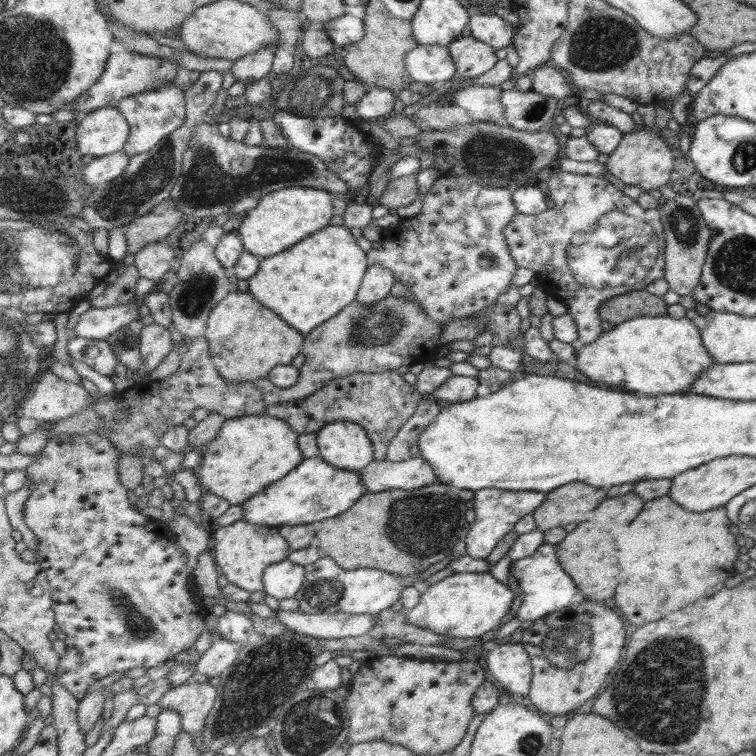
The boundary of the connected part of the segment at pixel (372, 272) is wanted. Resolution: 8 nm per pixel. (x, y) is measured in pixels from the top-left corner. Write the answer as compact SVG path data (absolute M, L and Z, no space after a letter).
M375 264L368 269L363 287L360 289L357 300L370 305L376 304L392 294L396 286L396 275L383 264Z

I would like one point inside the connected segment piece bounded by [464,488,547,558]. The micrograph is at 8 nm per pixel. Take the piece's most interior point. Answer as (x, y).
(498, 511)

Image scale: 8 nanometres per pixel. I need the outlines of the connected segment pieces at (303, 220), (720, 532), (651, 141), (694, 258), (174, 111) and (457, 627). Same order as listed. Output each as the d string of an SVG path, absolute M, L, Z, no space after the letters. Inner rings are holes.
M292 187L271 192L261 198L255 209L246 214L237 233L241 236L248 252L252 252L252 254L256 254L260 258L281 254L290 248L296 247L299 243L303 243L305 239L308 239L316 232L331 226L332 218L334 218L334 200L332 200L332 195L335 194L327 190L311 187Z
M668 494L646 502L642 512L632 522L632 526L628 526L624 536L619 536L622 587L617 600L618 610L622 612L624 619L639 627L660 620L668 612L682 609L700 600L702 596L716 594L720 588L724 588L726 578L732 578L736 574L734 560L738 558L736 535L729 531L729 524L724 506L706 512L692 512L674 502Z
M640 127L623 136L618 147L608 156L606 169L612 176L625 184L638 186L642 190L656 190L660 186L670 185L670 175L674 171L676 152L670 150L662 140L658 129Z
M677 194L674 199L666 200L658 207L661 214L665 238L664 280L669 288L680 296L691 295L700 282L701 272L708 251L711 230L706 226L700 209L688 196Z
M183 87L158 88L154 91L136 94L119 102L119 110L132 126L132 135L125 148L131 156L146 154L157 148L162 141L182 129L187 123L187 96Z
M463 572L450 576L425 589L422 604L408 610L408 622L453 638L479 638L502 626L510 614L516 594L509 586L496 580L490 572Z

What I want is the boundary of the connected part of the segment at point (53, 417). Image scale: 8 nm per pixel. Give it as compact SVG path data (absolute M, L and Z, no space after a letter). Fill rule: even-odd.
M48 370L36 392L25 400L23 414L39 422L57 422L84 412L91 403L94 403L92 396L81 383L68 382Z

